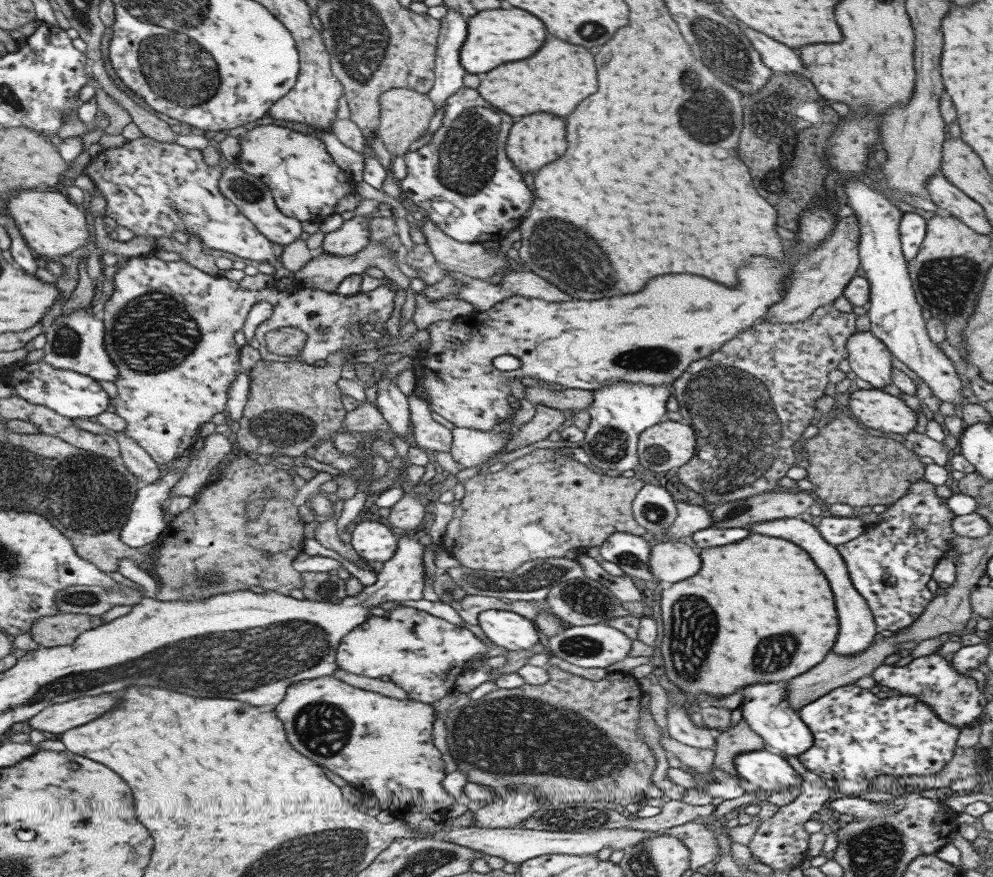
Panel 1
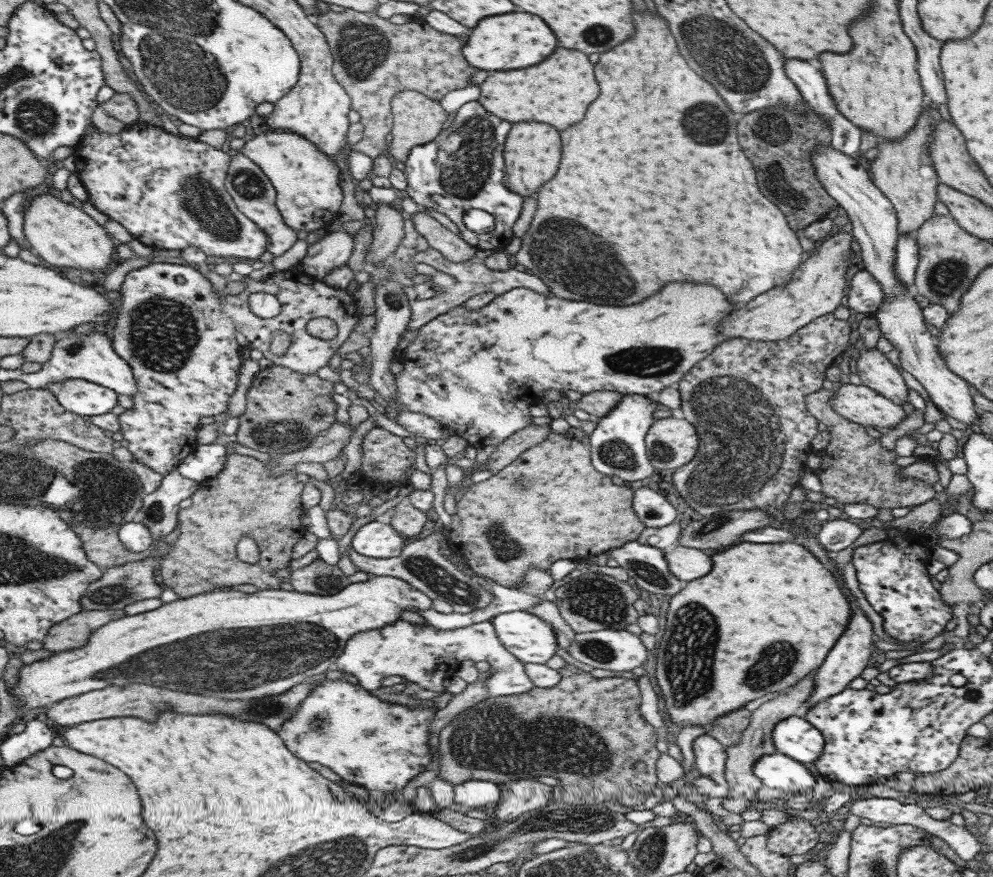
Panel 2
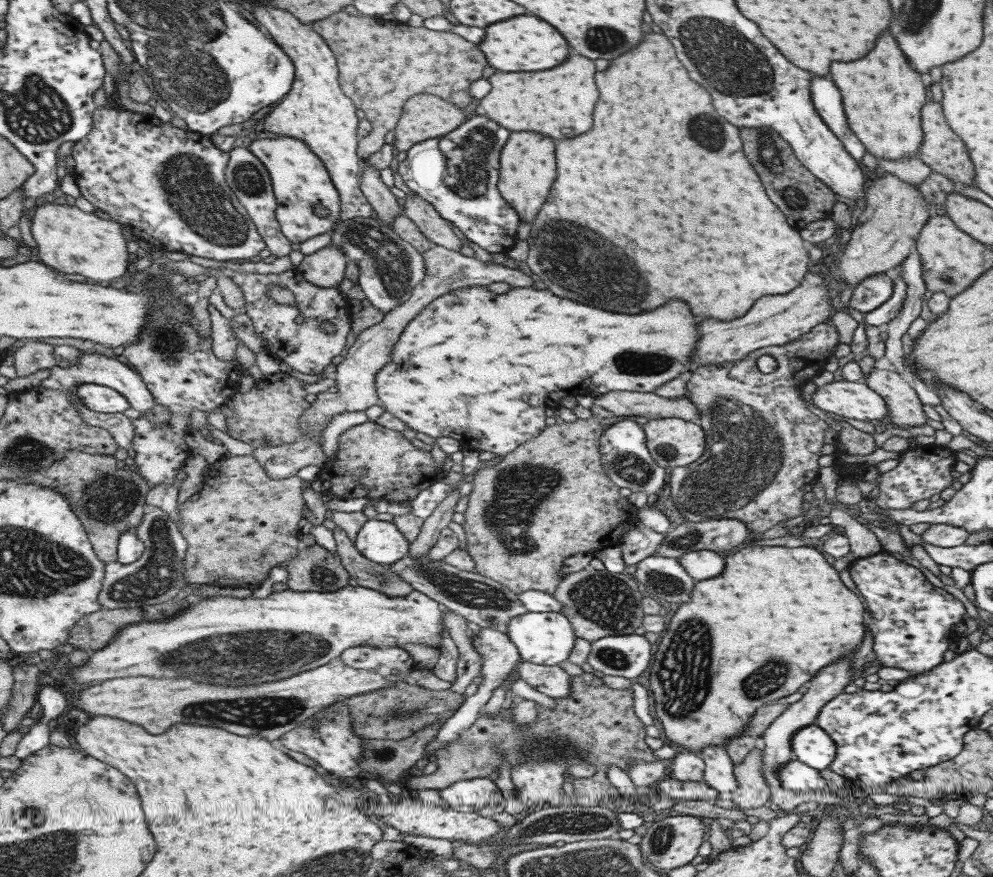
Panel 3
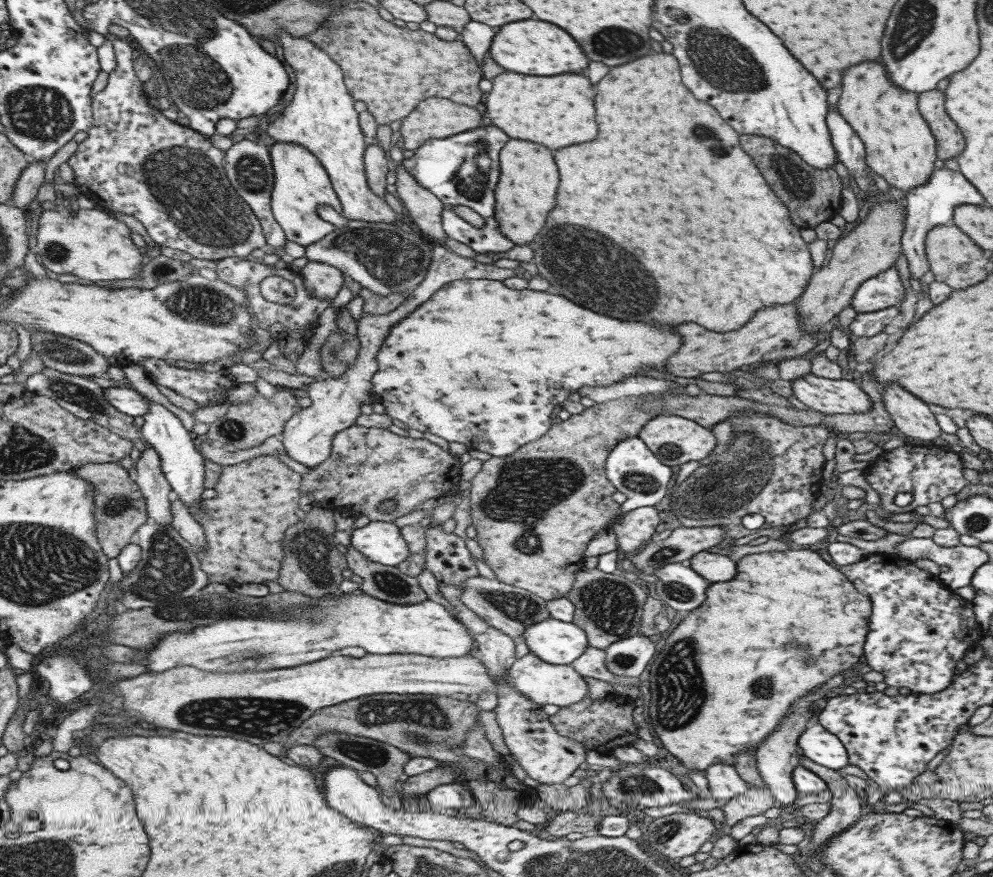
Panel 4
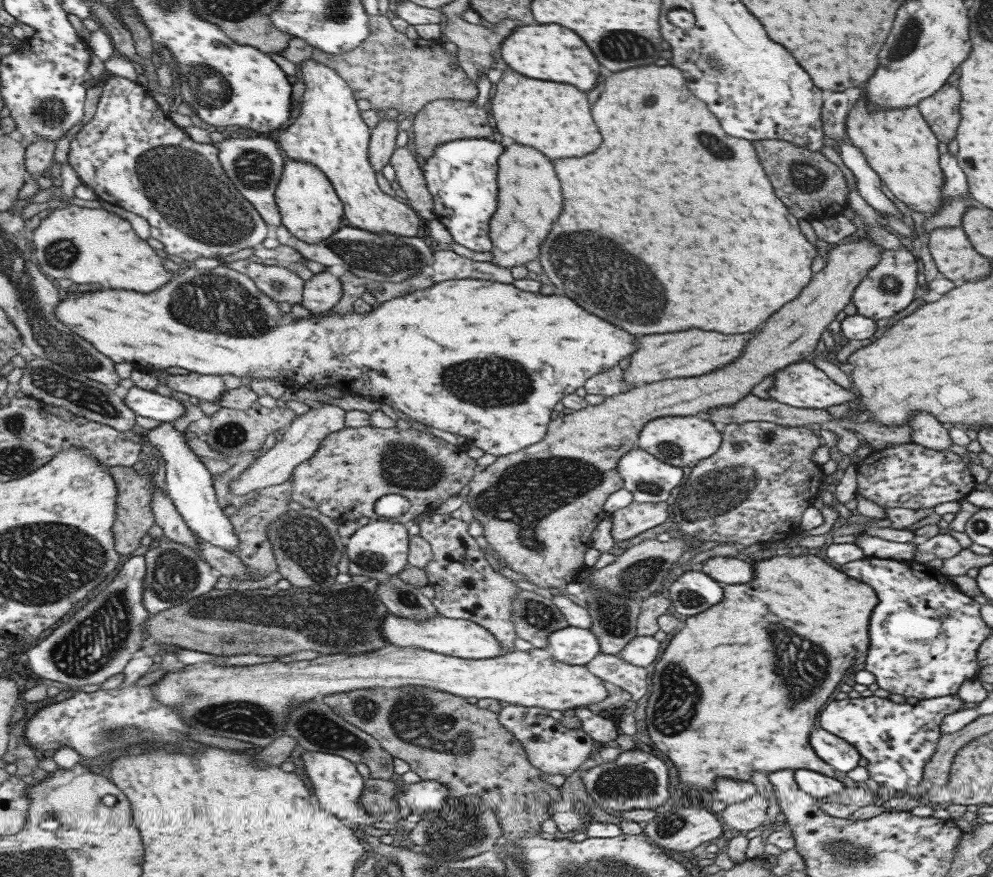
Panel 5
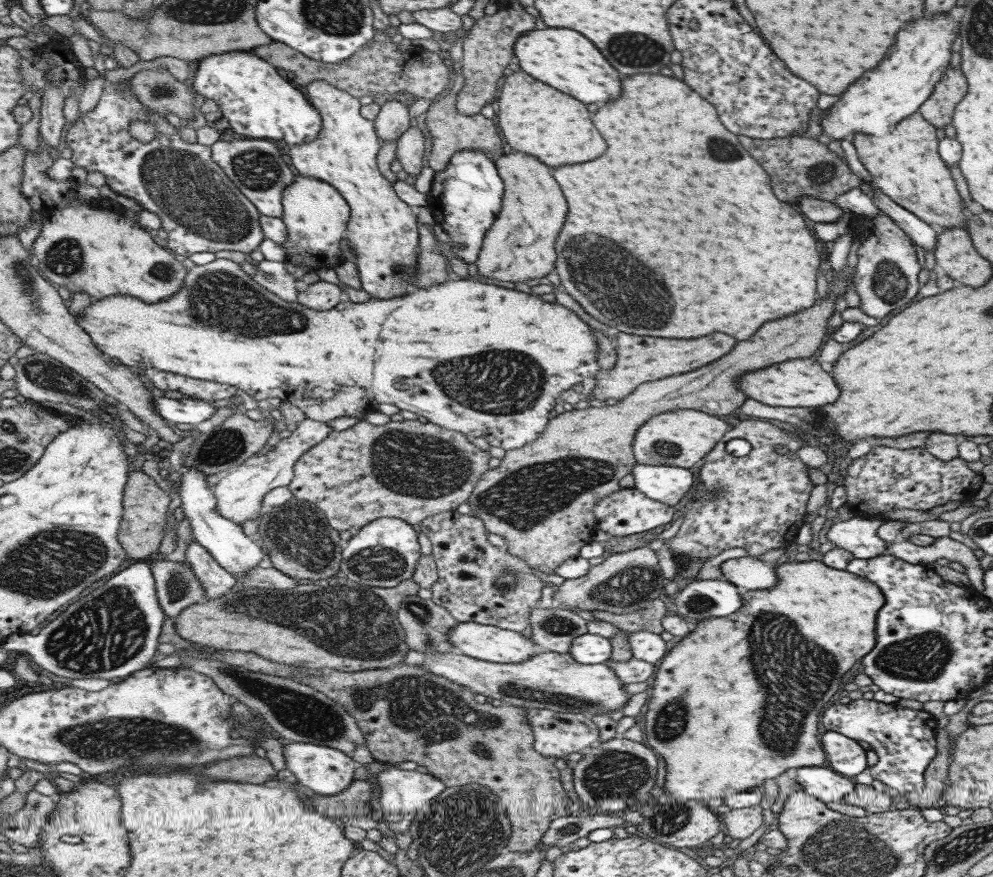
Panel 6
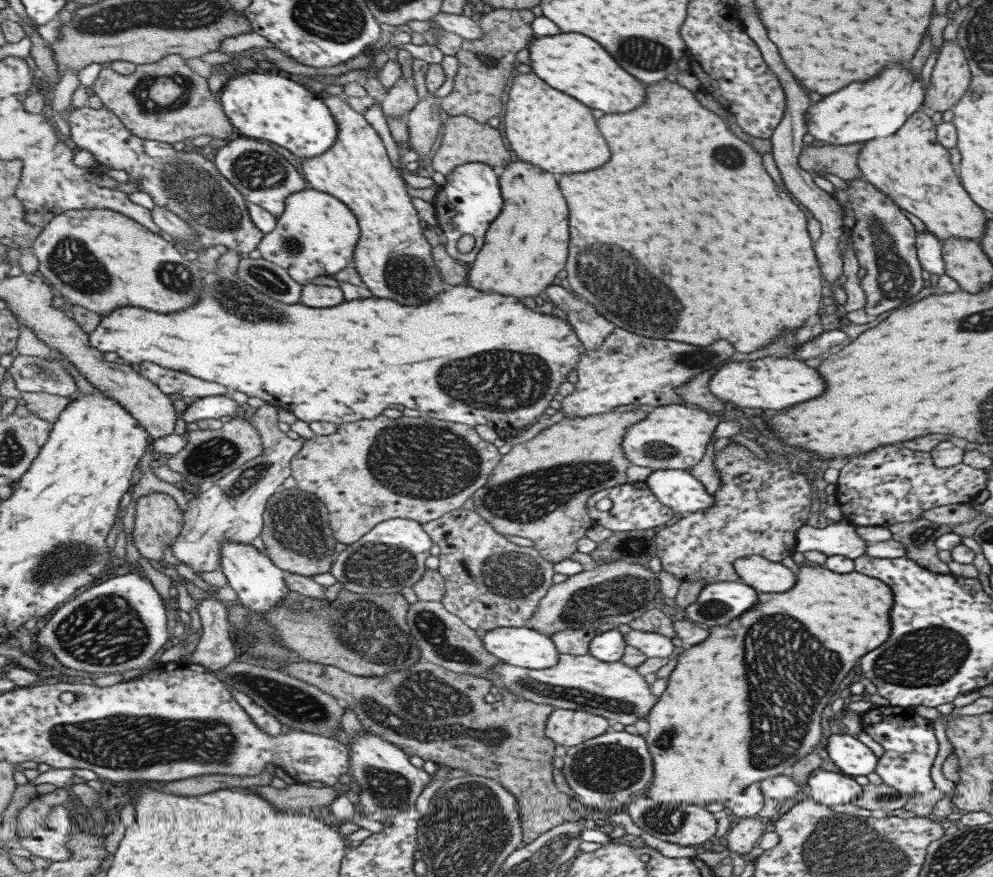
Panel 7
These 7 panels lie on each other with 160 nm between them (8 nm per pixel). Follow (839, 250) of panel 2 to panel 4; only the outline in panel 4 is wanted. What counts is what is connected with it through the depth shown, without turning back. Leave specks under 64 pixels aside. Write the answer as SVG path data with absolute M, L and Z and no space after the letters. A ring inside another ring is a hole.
M795 301L757 310L745 326L723 334L703 330L693 322L685 322L677 326L677 332L681 336L681 348L667 360L667 372L681 378L695 378L703 372L723 373L763 362L777 363L818 348L808 332L799 330L799 324L802 324L802 320L795 310Z

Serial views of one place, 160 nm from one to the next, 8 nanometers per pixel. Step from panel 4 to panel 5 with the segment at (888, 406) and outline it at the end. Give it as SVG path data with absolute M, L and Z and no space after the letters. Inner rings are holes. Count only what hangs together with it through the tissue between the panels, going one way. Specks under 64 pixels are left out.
M927 412L913 414L907 425L911 429L910 439L913 443L936 451L945 450L952 444L945 425L931 418Z

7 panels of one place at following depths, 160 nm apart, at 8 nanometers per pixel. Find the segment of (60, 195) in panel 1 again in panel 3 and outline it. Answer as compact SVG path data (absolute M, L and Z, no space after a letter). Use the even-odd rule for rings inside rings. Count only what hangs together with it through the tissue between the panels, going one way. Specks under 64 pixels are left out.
M45 203L36 207L31 222L31 233L37 242L40 260L46 266L67 274L83 274L83 277L97 282L108 283L132 270L129 263L127 240L123 236L121 224L105 220L93 213L83 212L77 206Z

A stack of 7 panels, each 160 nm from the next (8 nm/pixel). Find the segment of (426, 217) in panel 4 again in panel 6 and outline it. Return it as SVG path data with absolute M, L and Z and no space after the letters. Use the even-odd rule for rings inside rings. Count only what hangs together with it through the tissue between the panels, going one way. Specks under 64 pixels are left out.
M408 127L396 138L395 159L409 176L417 176L422 169L425 138L417 127Z

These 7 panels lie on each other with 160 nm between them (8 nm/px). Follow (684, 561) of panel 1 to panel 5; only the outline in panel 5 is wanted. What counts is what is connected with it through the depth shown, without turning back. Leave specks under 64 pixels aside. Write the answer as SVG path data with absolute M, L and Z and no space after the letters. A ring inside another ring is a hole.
M714 556L700 564L700 571L721 585L745 584L753 578L752 559Z

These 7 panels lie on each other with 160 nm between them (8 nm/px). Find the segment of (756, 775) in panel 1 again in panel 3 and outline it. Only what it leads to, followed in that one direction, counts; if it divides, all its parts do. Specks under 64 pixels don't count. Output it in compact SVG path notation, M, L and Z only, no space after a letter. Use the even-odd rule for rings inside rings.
M789 760L783 768L777 768L777 779L780 789L787 790L813 790L823 788L825 781L819 771L803 765L797 760Z

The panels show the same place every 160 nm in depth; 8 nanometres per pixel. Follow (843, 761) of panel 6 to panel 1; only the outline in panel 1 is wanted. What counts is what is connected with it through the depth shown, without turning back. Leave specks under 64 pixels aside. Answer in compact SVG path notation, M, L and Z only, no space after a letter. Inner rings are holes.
M768 682L755 683L744 686L741 689L743 692L743 700L738 705L741 713L741 718L747 723L751 731L762 738L762 742L769 746L770 750L779 755L785 756L801 756L805 751L811 748L812 736L811 731L803 724L803 721L798 717L784 697L787 682Z

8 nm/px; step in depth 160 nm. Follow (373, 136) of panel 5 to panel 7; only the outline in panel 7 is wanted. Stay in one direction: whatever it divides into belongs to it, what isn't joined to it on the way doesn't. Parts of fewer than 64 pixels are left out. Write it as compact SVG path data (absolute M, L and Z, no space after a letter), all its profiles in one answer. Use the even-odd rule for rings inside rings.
M399 78L387 89L380 102L384 118L399 118L408 113L417 103L418 98L413 88L413 79Z

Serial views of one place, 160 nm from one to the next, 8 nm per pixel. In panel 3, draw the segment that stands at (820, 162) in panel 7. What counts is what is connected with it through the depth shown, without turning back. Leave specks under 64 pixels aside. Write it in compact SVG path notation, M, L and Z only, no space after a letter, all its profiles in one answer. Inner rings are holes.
M755 128L739 130L743 152L751 162L753 170L759 174L761 184L765 184L767 196L771 196L773 204L785 216L787 204L787 224L791 228L802 229L806 224L827 219L831 208L836 203L835 193L831 192L820 180L817 180L794 156L788 142L771 128Z

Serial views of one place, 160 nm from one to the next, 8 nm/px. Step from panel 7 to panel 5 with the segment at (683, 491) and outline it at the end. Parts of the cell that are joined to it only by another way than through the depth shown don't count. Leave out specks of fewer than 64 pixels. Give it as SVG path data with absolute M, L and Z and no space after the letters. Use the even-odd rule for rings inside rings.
M634 446L622 454L616 464L616 471L622 480L622 487L632 494L632 500L639 503L655 503L667 500L669 492L684 478L681 468L661 462L648 452Z

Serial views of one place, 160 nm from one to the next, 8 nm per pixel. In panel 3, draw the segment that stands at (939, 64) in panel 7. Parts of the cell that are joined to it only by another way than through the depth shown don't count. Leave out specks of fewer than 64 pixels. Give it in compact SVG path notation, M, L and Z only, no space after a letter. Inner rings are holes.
M930 101L929 103L924 103L921 107L920 127L922 130L922 141L920 142L920 147L915 157L926 163L932 172L941 174L941 176L948 178L948 180L955 182L955 184L975 186L973 166L971 166L971 162L969 162L967 150L965 150L963 142L961 142L961 140L951 132L949 126L947 126L937 102Z

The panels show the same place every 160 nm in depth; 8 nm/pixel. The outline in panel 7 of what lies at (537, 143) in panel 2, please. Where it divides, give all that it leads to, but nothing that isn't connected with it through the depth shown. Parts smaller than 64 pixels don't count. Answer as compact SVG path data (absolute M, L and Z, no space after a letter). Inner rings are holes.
M509 162L498 177L498 187L502 207L489 228L485 231L482 247L477 251L474 261L468 264L468 286L477 290L493 290L499 294L509 294L515 298L538 296L552 284L555 274L565 266L567 260L567 206L557 188L555 178L525 162Z

